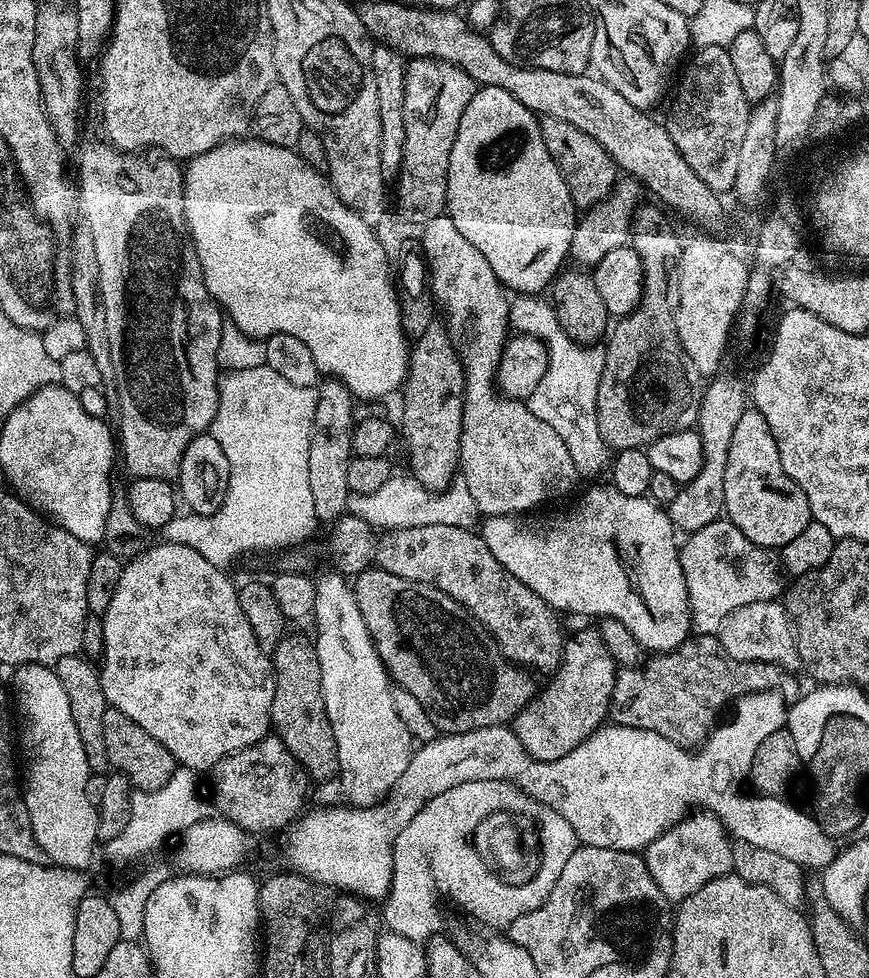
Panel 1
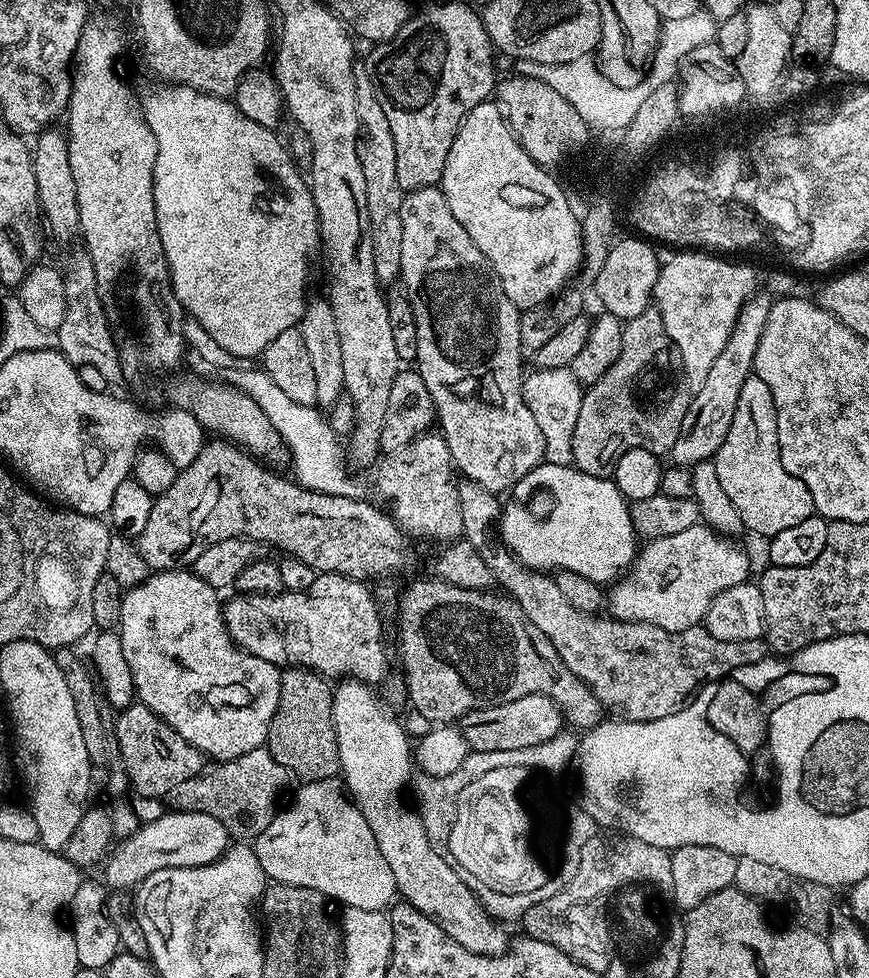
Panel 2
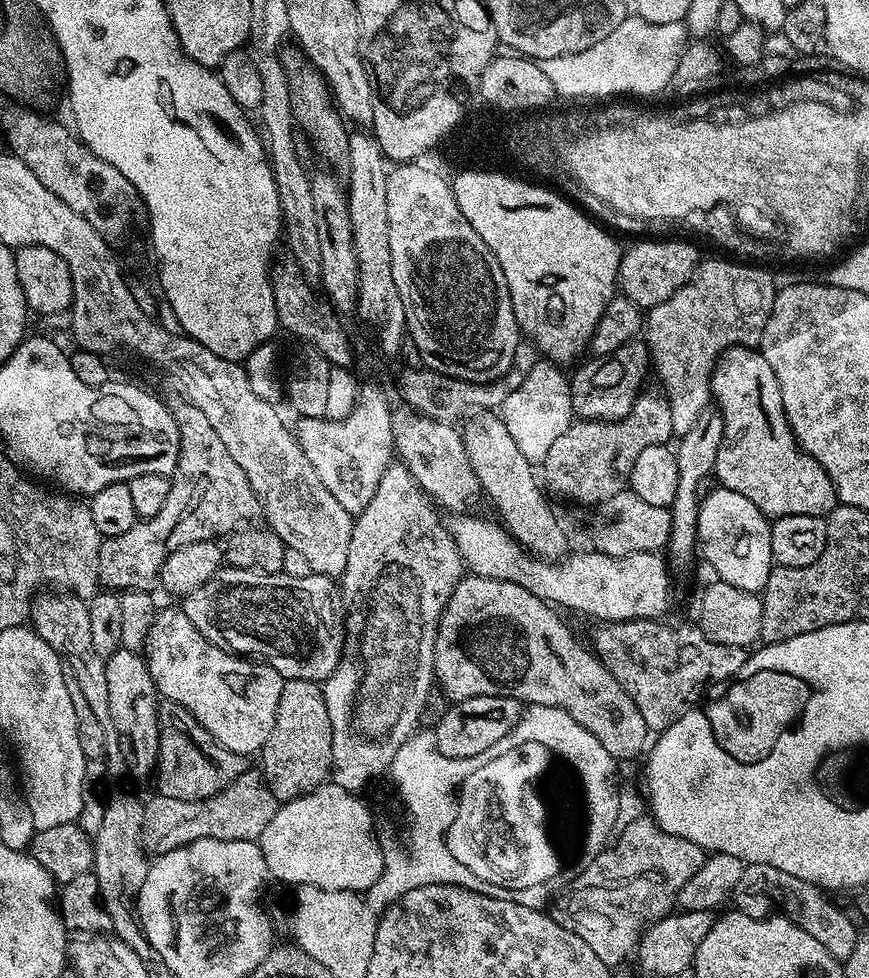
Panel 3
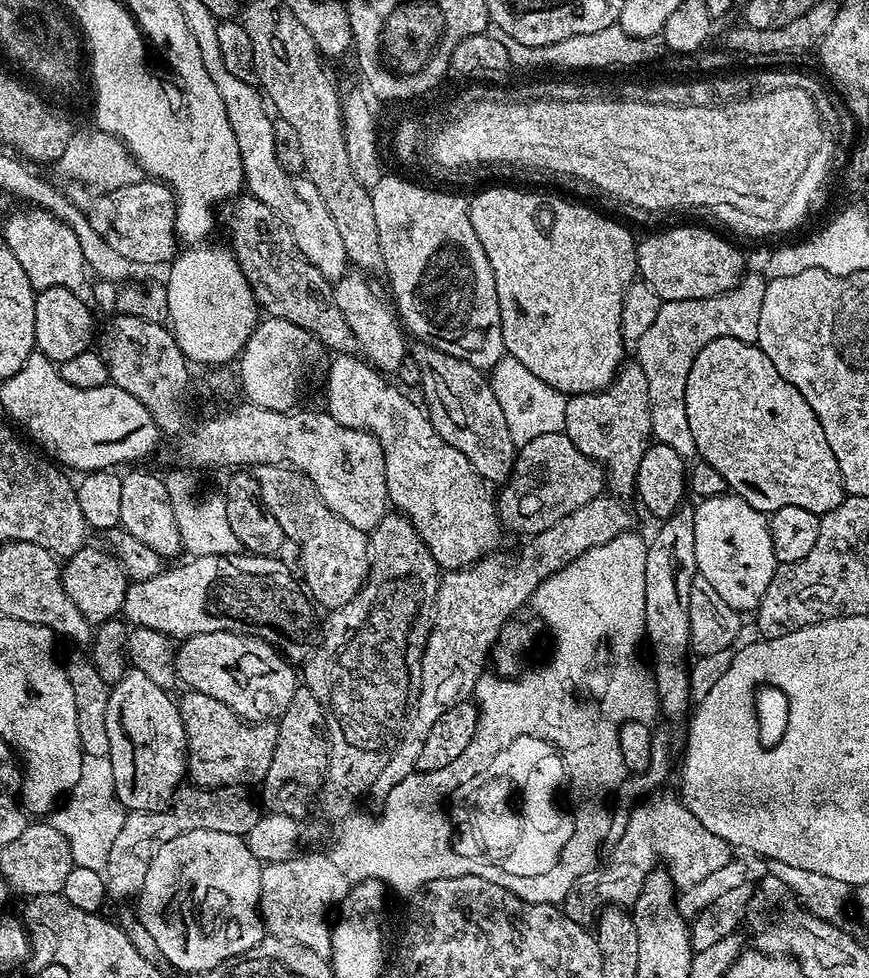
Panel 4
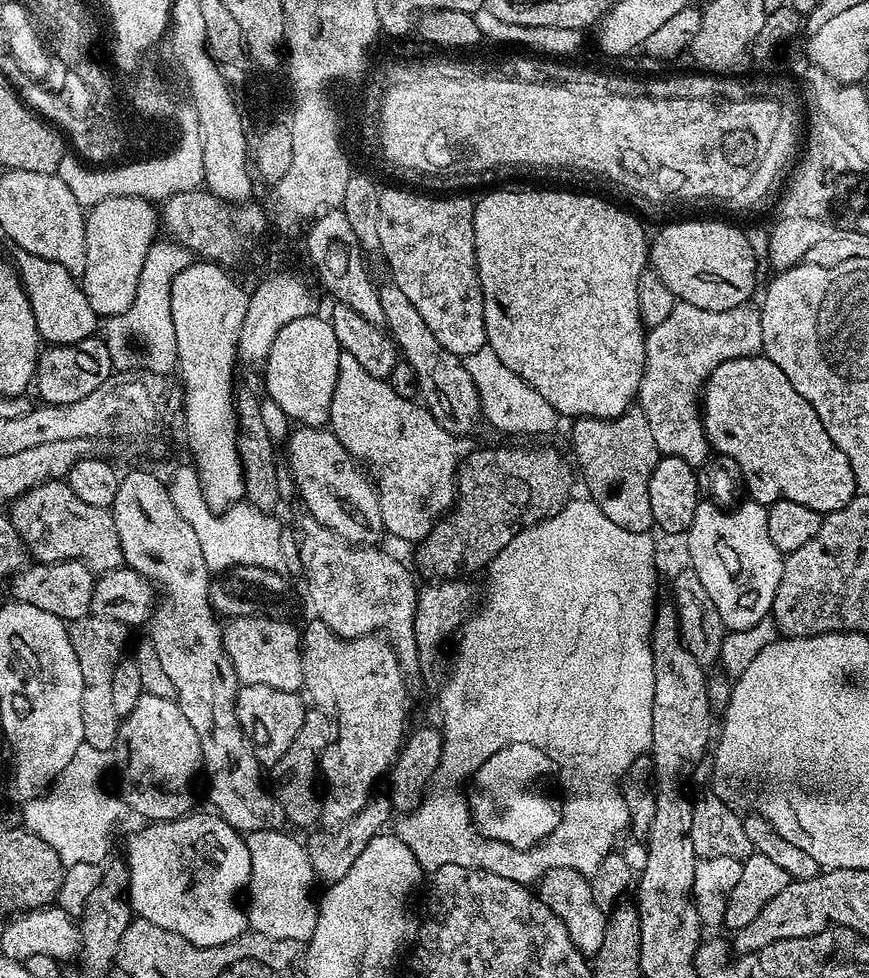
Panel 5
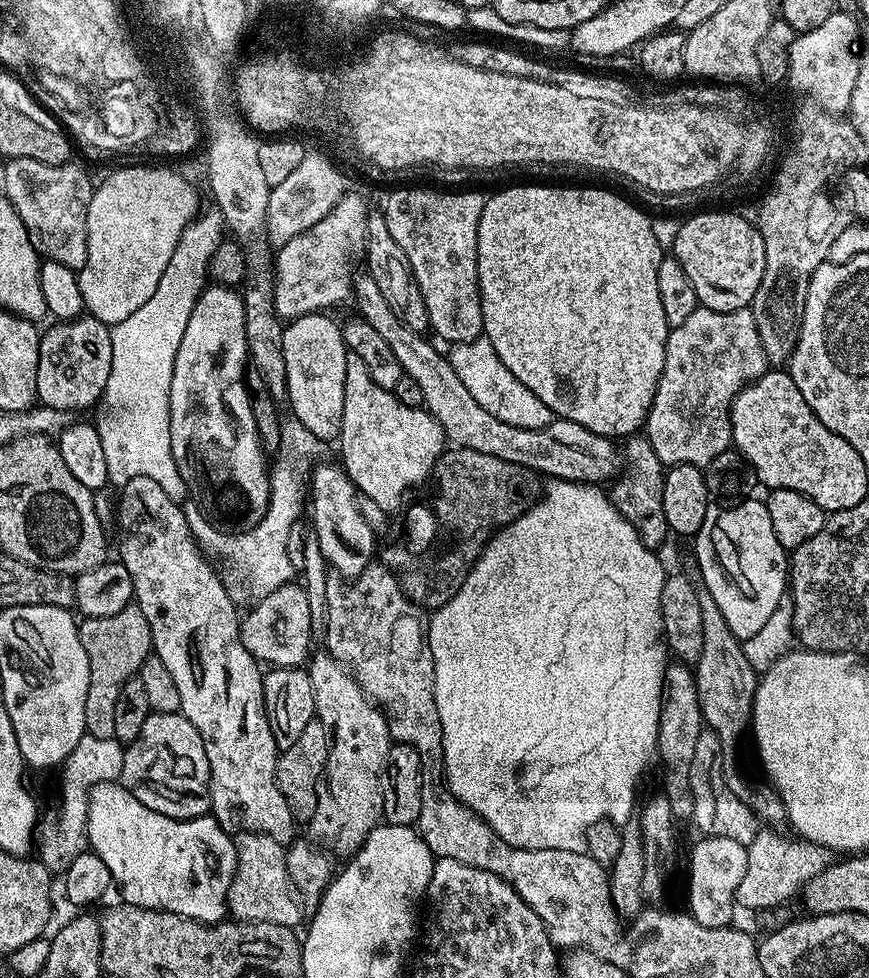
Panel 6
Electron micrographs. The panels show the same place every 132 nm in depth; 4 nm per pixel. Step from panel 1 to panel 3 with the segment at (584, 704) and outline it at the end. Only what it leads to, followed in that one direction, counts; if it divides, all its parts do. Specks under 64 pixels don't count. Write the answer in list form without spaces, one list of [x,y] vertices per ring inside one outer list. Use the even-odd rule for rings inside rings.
[[[475,696],[455,701],[448,707],[452,708],[446,709],[436,724],[436,748],[445,761],[474,758],[474,754],[490,750],[494,742],[506,738],[506,734],[514,730],[522,711],[520,701],[509,696]]]

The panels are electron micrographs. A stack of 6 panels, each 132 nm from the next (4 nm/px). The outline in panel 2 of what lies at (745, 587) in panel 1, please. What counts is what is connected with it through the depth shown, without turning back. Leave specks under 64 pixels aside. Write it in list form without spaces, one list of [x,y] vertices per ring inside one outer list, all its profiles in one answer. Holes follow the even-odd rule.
[[[703,522],[679,534],[647,541],[627,571],[607,589],[606,608],[612,611],[609,612],[611,619],[646,622],[671,632],[703,625],[710,602],[714,602],[722,590],[730,590],[730,586],[749,579],[752,564],[736,543],[735,539],[720,535]]]

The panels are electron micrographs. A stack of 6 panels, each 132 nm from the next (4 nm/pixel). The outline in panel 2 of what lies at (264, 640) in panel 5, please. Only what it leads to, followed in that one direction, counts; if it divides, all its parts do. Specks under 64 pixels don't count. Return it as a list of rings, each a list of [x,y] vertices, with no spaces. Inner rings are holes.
[[[157,571],[135,588],[125,591],[118,631],[122,638],[122,654],[126,654],[126,666],[130,666],[136,687],[136,700],[182,734],[190,746],[219,762],[265,747],[280,697],[281,669],[245,652],[232,639],[224,625],[222,600],[216,596],[219,596],[217,589],[202,582],[195,571]]]

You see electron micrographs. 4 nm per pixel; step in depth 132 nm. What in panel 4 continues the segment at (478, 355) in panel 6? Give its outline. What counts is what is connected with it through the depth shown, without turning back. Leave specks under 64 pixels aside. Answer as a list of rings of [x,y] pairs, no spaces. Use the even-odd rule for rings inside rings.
[[[505,354],[490,369],[490,383],[494,390],[494,398],[498,398],[498,406],[502,406],[502,414],[506,418],[506,426],[510,430],[510,438],[519,446],[526,442],[534,442],[542,434],[563,432],[566,422],[565,393],[554,390],[554,386],[546,386],[542,378],[530,374],[518,358]]]

